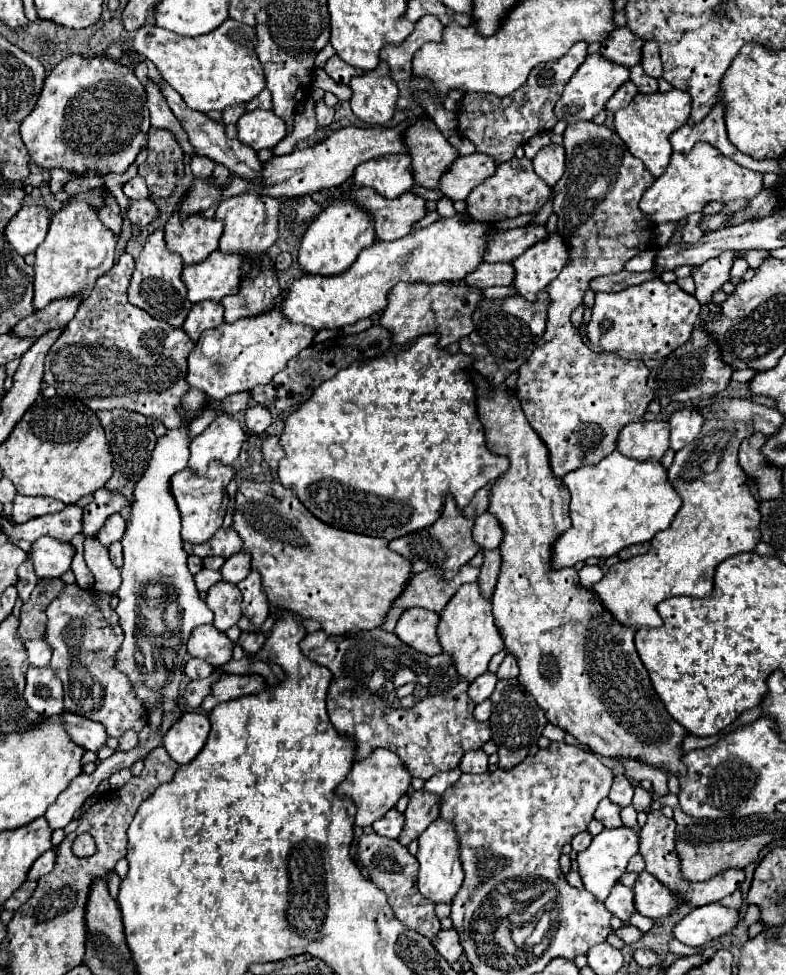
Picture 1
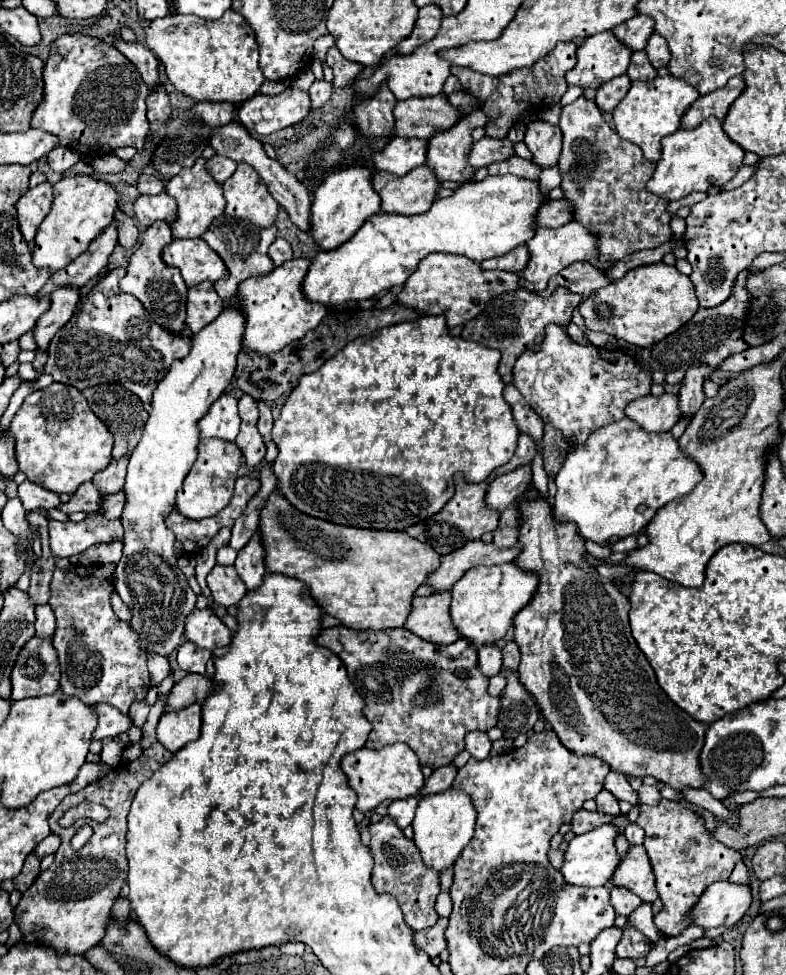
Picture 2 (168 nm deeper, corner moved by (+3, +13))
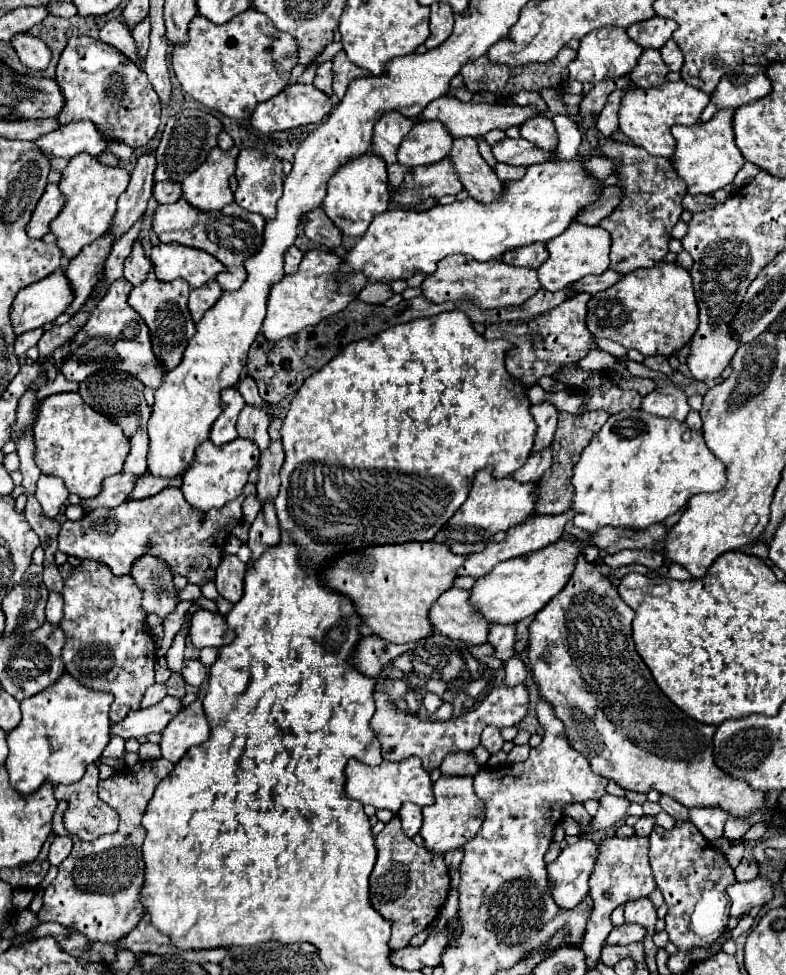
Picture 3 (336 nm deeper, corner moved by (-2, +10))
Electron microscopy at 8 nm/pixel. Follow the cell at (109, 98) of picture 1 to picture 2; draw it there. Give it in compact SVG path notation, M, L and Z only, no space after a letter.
M60 36L52 48L44 68L44 100L32 116L32 128L46 130L60 138L62 146L70 146L88 158L100 158L122 146L142 148L150 126L146 120L146 96L148 86L136 72L134 64L124 58L114 46L92 36Z

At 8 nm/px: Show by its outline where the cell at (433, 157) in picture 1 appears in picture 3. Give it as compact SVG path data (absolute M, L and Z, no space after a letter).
M459 137L453 141L449 153L459 181L477 201L493 201L501 193L503 183L495 177L495 171L479 155L475 137Z

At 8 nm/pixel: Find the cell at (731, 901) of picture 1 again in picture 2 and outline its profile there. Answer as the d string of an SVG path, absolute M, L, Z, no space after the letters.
M738 862L732 876L730 876L730 882L736 882L736 884L748 884L748 868L744 866L744 862Z

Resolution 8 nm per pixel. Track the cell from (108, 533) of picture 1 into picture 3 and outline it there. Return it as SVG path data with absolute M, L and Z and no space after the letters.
M141 475L141 477L137 477L137 481L135 481L135 487L133 487L133 491L129 493L129 501L131 499L145 499L145 497L153 497L153 495L157 495L161 489L165 489L165 487L179 487L181 485L181 481L179 479L175 479L175 481L165 481L165 479L153 479L153 475Z

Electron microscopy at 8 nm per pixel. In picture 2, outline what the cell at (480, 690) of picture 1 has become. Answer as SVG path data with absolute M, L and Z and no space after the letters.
M484 644L484 648L478 648L478 660L480 660L480 670L488 678L502 670L502 650L496 644Z

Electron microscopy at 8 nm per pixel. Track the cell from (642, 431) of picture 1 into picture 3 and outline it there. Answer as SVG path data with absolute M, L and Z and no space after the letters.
M675 385L659 387L653 393L645 395L641 401L641 409L655 417L677 419L677 421L685 421L687 413L691 411L687 403L687 395Z

